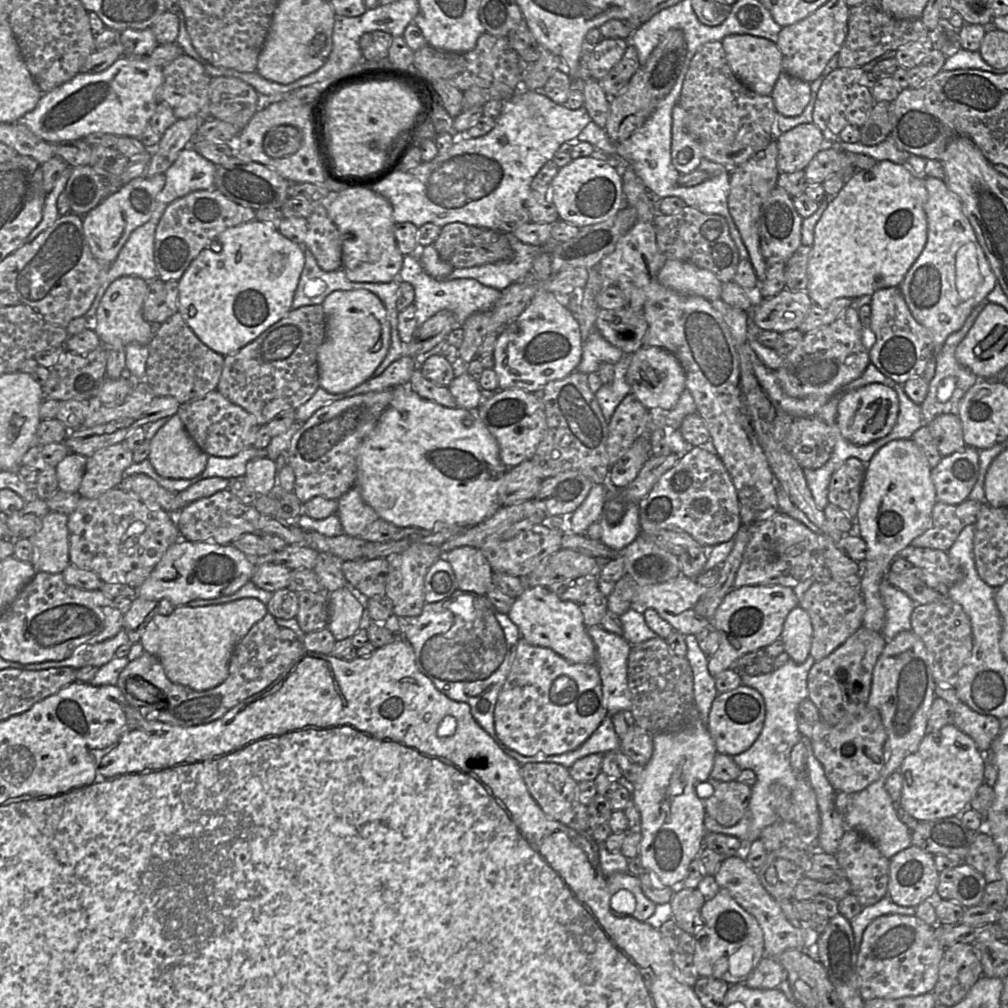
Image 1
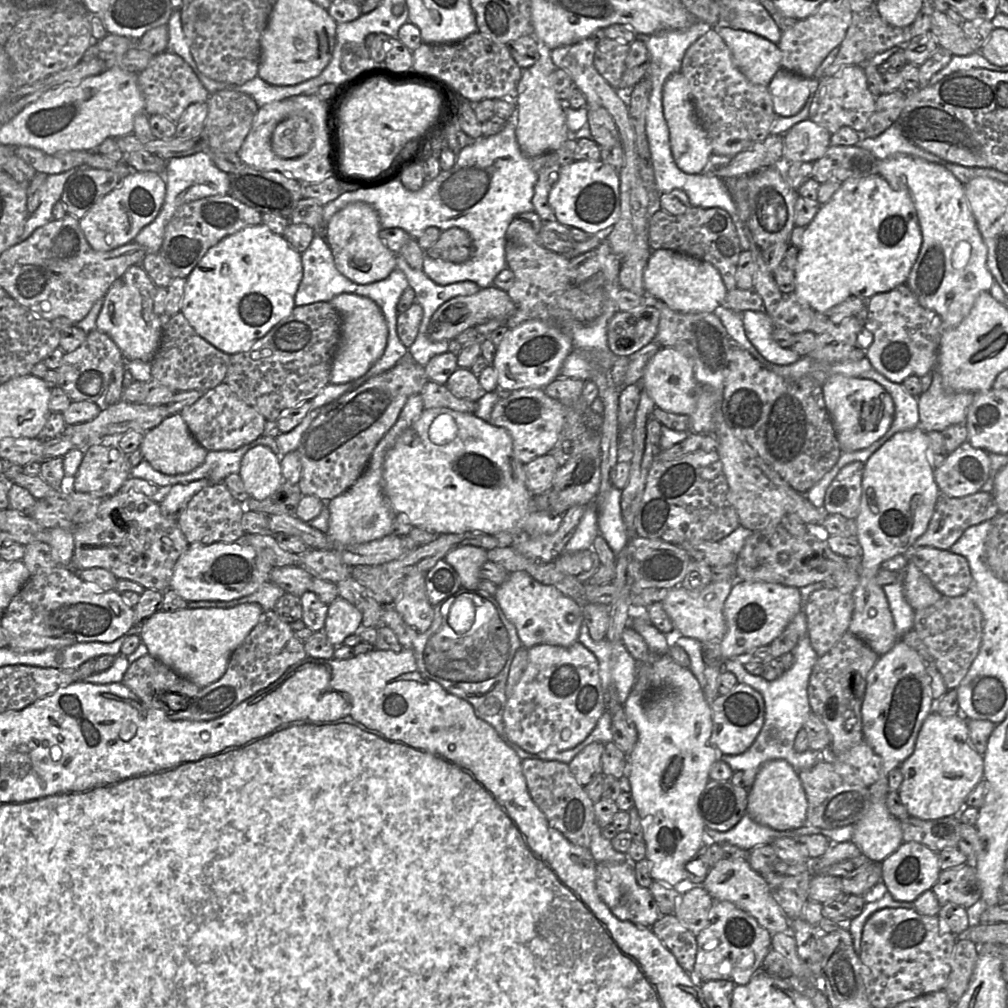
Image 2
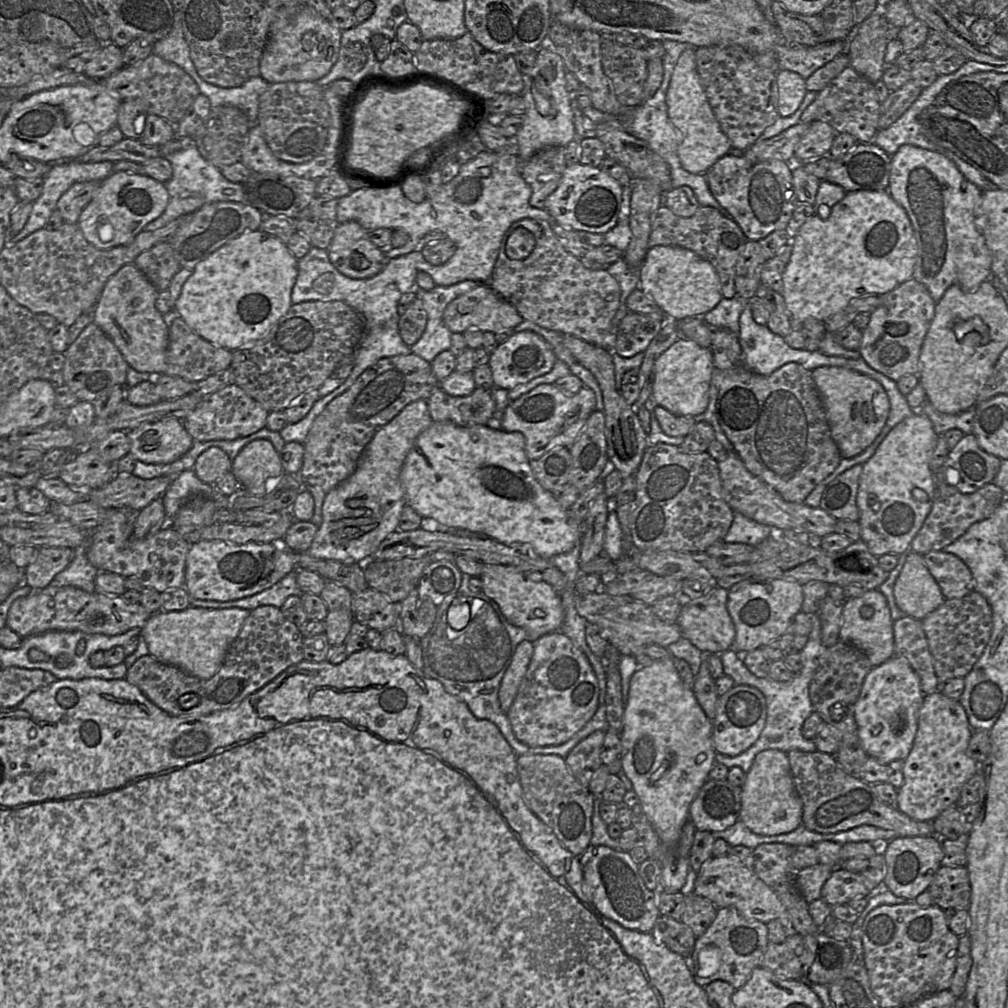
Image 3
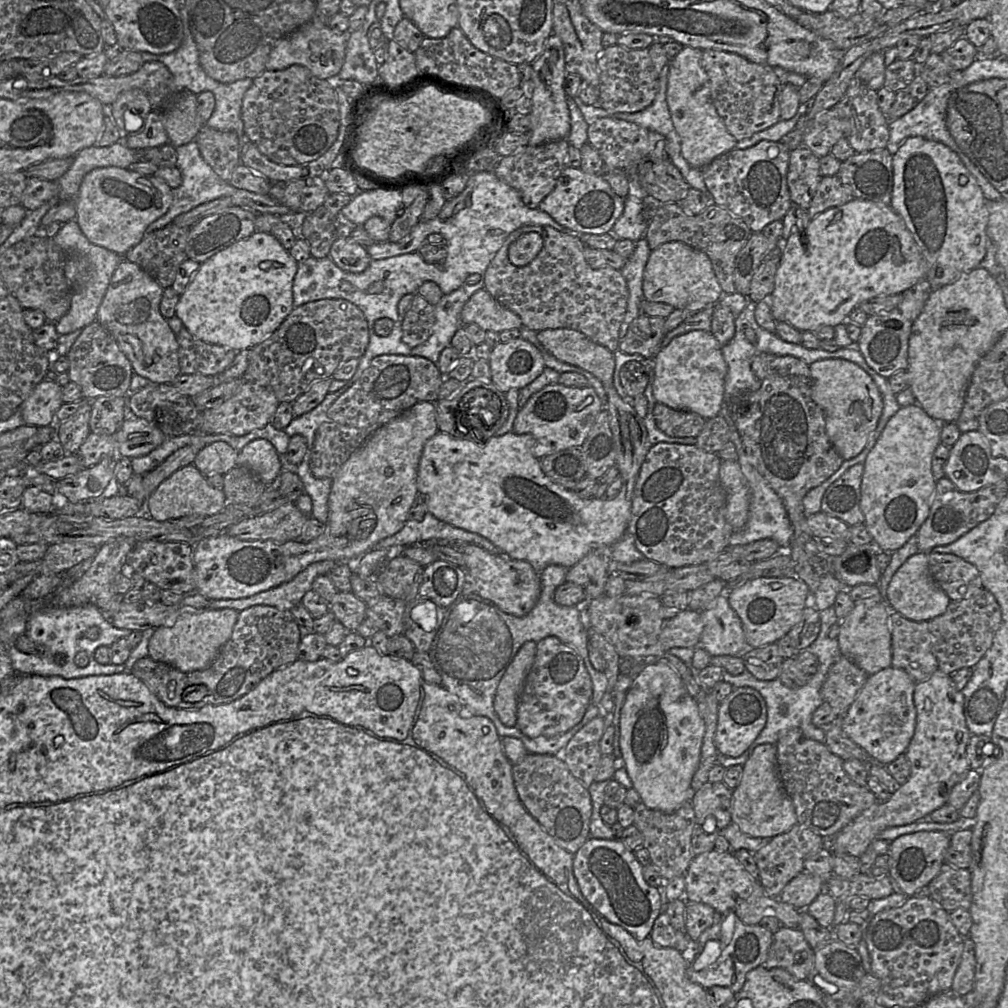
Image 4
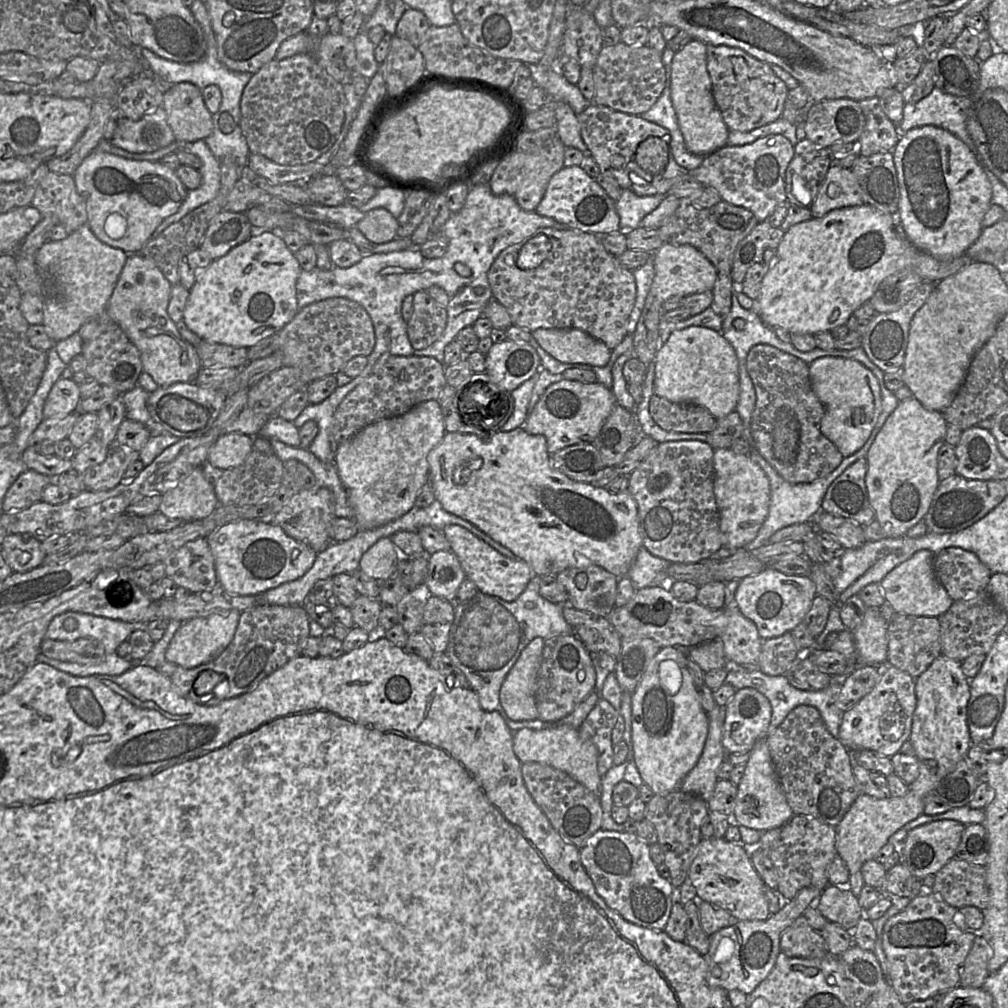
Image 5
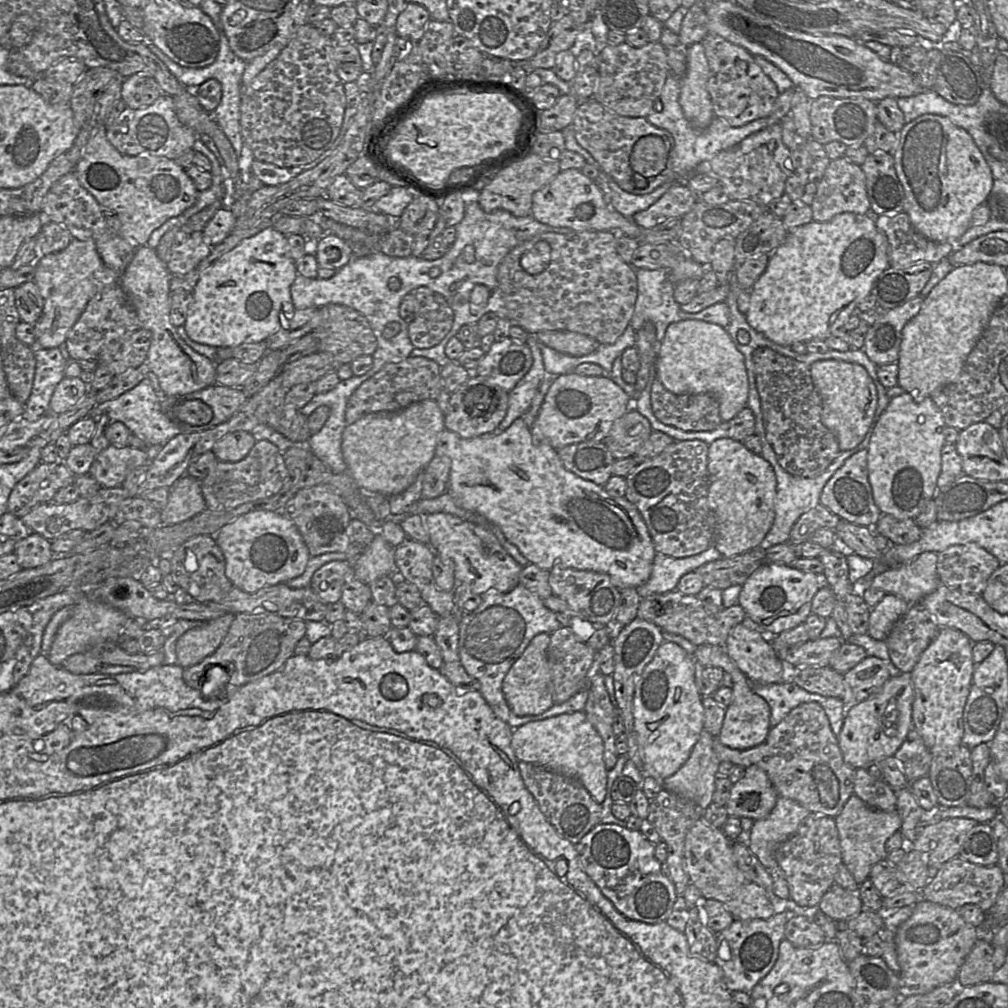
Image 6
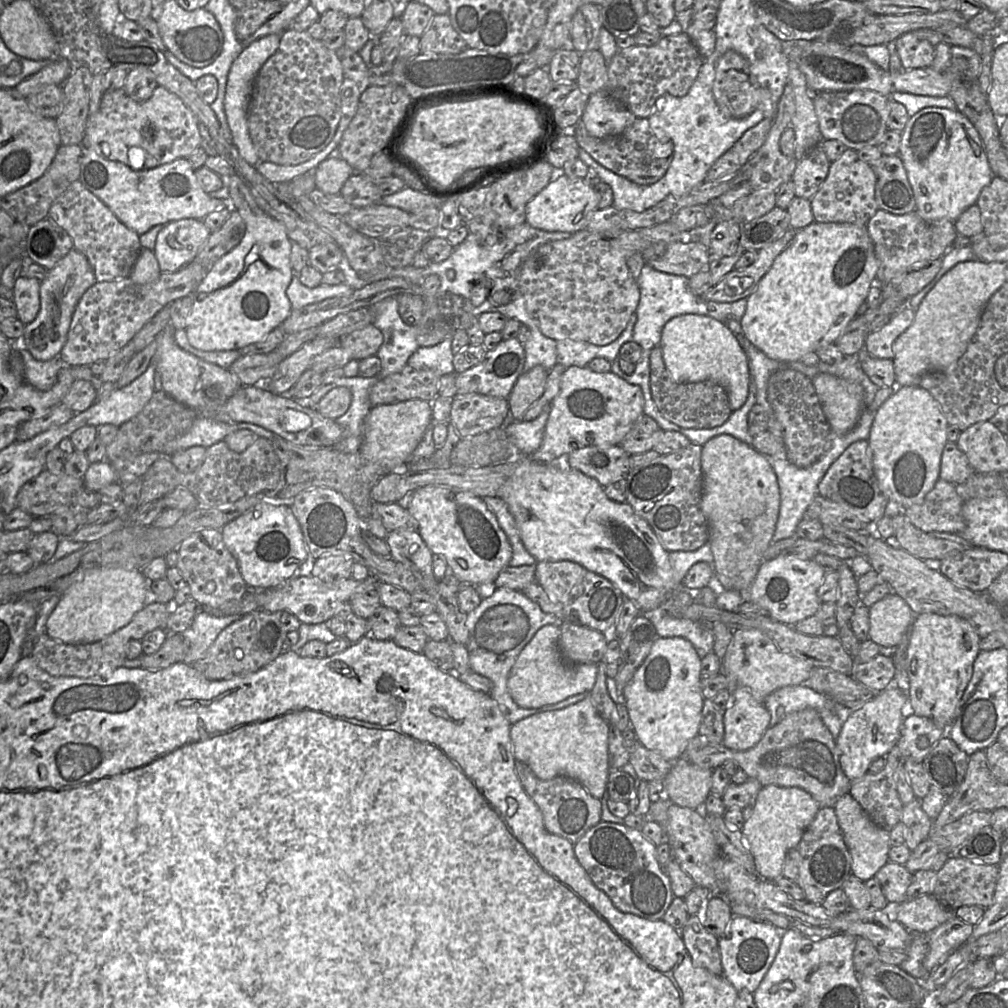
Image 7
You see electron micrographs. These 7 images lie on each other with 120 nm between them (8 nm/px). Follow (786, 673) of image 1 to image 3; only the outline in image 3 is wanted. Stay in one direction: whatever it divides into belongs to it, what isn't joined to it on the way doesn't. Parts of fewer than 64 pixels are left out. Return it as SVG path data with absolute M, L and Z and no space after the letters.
M809 614L812 621L812 630L804 648L800 651L802 659L802 669L795 673L795 677L788 681L775 681L770 678L759 678L754 675L743 661L739 658L739 653L733 649L728 649L718 654L722 660L723 673L731 677L735 685L749 685L759 689L766 701L766 723L756 742L741 754L730 757L725 754L716 753L715 761L725 765L727 768L740 767L746 774L755 759L755 756L767 749L778 749L784 752L790 750L800 750L803 752L815 752L817 748L812 739L806 739L802 735L802 726L808 716L814 711L809 697L809 685L820 658L829 647L821 641L821 623L817 614Z

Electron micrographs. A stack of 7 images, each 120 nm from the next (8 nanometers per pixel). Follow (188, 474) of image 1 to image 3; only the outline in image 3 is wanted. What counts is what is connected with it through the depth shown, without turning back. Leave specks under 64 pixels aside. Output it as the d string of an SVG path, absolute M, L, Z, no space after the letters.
M178 418L144 423L128 431L130 454L146 464L169 464L189 451L194 439Z

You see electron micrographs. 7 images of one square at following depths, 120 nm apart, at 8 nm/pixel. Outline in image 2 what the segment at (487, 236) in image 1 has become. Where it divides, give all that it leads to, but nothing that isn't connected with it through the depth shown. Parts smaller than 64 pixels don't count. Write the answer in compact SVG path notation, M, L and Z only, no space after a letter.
M451 227L442 230L437 241L425 251L433 259L463 263L474 254L474 244L466 230Z

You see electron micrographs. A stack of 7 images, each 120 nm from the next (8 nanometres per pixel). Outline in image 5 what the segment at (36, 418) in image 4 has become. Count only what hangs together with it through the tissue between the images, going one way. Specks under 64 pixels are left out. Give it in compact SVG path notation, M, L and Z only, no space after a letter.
M59 378L45 401L44 418L64 417L76 410L80 400L79 385L72 379Z

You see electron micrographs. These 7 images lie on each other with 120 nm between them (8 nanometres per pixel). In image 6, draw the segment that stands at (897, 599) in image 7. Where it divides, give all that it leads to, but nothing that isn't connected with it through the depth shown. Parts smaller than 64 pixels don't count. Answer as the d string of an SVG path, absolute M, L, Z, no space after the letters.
M886 594L870 612L868 634L875 640L885 641L892 627L910 608L899 596Z

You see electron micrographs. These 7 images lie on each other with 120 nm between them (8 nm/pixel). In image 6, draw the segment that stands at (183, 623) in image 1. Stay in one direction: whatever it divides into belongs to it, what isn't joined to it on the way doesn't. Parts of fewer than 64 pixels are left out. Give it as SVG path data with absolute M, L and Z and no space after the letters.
M227 613L185 632L176 643L177 665L185 669L213 654L227 635L235 615Z

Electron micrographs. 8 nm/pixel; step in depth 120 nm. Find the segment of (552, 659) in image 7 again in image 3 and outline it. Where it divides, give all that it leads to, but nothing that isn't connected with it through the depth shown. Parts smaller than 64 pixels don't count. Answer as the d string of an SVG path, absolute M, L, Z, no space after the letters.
M523 640L520 642L502 678L498 696L501 709L506 713L518 693L518 689L532 659L533 651L534 643L532 641Z

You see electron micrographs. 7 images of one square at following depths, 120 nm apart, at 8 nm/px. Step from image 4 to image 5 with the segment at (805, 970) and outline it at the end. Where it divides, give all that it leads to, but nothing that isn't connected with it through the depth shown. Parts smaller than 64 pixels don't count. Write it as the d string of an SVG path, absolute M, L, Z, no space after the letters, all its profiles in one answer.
M803 915L783 932L780 948L788 957L823 958L829 954L823 936L808 924Z

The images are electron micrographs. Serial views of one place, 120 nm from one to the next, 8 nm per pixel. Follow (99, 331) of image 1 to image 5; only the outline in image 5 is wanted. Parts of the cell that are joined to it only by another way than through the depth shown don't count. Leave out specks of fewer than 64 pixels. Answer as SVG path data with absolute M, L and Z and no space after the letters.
M139 253L128 254L128 258L106 307L109 317L122 329L128 339L139 350L143 371L149 374L159 387L166 387L178 382L192 383L202 368L195 347L180 335L176 324L167 313L171 287L172 285L164 277L154 260Z

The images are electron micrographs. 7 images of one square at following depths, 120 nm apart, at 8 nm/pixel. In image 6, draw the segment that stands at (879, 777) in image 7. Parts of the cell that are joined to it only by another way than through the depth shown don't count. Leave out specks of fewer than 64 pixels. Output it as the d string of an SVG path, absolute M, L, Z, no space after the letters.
M867 768L855 769L854 794L869 807L885 812L897 811L897 796L886 781L872 777Z

